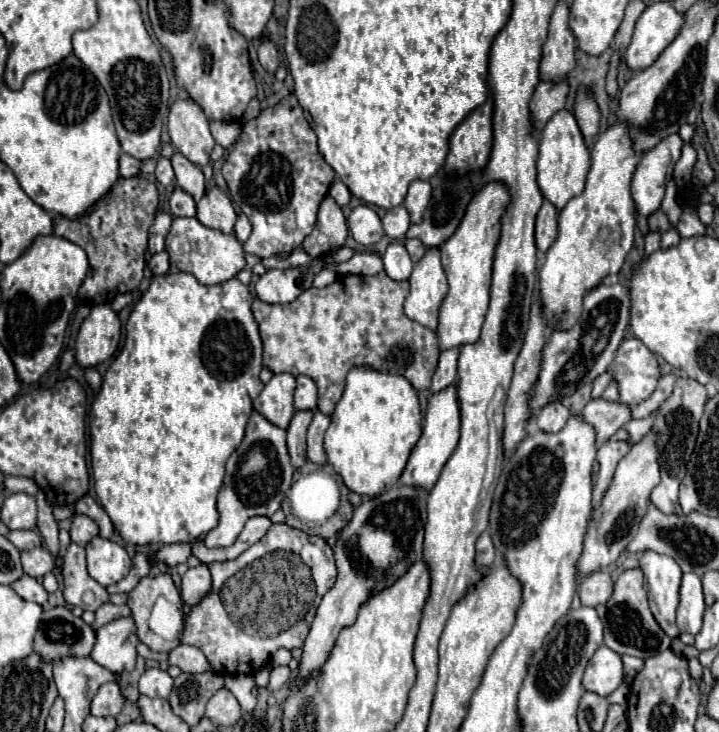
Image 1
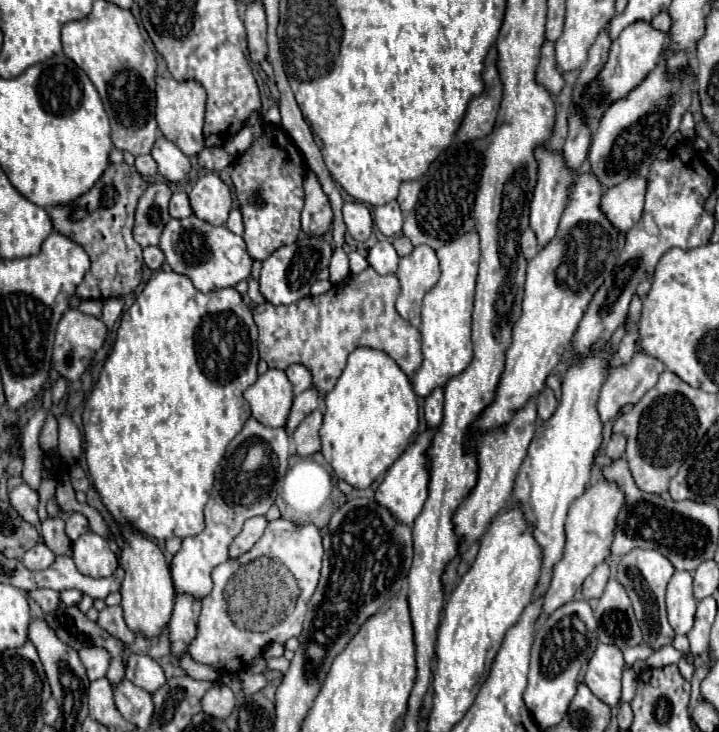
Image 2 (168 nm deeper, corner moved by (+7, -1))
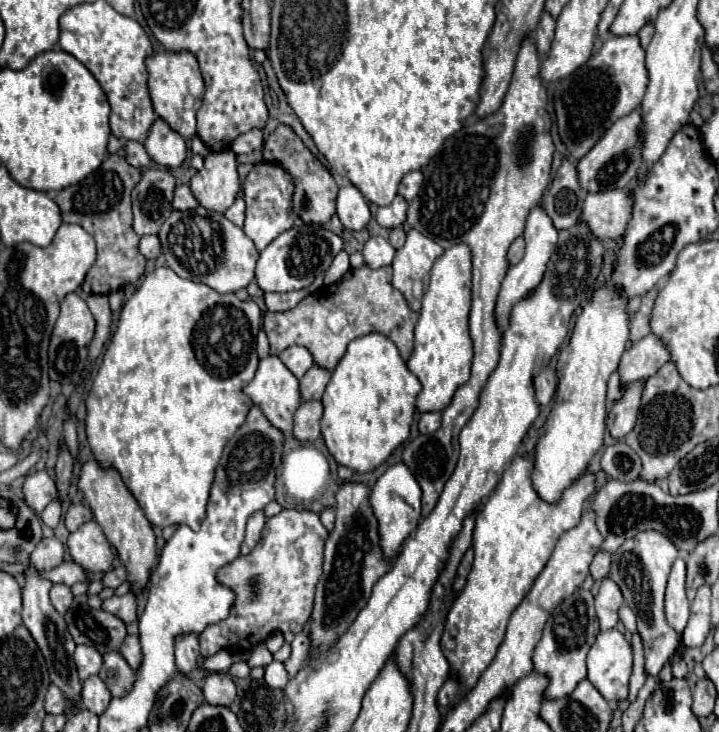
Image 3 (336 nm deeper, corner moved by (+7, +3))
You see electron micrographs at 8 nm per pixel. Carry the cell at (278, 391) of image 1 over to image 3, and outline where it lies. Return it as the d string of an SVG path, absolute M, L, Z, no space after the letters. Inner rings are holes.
M266 356L258 362L258 370L252 378L252 382L244 388L244 392L252 398L256 406L266 414L266 418L284 434L292 432L292 418L296 408L300 406L300 388L298 388L298 378L282 364L278 356Z

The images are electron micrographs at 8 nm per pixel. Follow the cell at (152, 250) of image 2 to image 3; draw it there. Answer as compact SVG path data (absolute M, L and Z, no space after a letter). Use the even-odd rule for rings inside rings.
M142 236L140 238L140 252L146 258L156 258L160 254L160 240L158 240L158 236Z

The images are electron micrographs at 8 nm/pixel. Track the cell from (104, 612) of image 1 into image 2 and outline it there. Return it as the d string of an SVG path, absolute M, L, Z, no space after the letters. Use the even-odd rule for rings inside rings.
M106 606L104 610L100 610L96 624L106 630L108 634L112 634L114 638L120 638L126 646L132 646L136 640L136 634L126 626L124 618L122 618L122 608L120 606Z

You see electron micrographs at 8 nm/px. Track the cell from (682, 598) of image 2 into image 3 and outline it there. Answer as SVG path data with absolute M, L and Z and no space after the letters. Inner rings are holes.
M676 558L666 586L666 620L678 634L682 634L690 616L690 604L686 600L684 582L686 582L686 564L682 558Z

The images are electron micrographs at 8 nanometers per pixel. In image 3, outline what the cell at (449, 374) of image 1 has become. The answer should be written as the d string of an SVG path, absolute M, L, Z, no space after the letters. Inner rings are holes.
M426 412L426 414L422 414L420 422L418 422L418 432L420 434L434 434L440 428L440 420L442 420L440 412Z

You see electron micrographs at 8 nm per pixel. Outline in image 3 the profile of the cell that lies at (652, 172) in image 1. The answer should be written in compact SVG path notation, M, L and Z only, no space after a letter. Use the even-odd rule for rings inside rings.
M606 190L588 194L582 208L582 222L600 240L620 238L632 218L632 198L628 190Z

